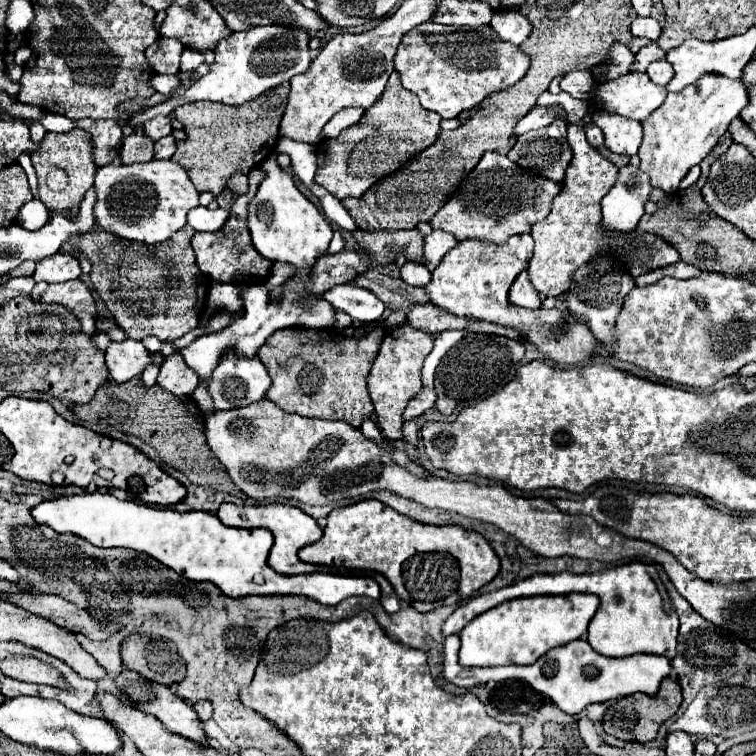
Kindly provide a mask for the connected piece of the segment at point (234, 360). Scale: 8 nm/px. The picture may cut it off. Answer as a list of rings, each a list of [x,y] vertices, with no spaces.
[[[226,353],[210,379],[210,395],[216,409],[248,407],[264,399],[272,379],[258,357],[244,359]]]

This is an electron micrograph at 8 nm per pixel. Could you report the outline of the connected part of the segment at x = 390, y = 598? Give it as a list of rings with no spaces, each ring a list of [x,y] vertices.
[[[374,573],[374,581],[380,585],[380,603],[382,603],[382,607],[386,609],[386,613],[396,613],[398,609],[400,609],[400,605],[398,605],[398,597],[396,597],[396,593],[394,593],[394,589],[392,589],[392,585],[384,579],[384,575],[380,575],[380,573]]]

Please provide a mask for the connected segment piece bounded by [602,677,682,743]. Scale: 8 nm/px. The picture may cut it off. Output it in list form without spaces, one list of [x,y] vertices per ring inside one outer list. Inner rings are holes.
[[[666,677],[654,697],[628,695],[628,697],[622,697],[622,699],[614,701],[614,703],[606,709],[602,727],[604,727],[604,731],[606,731],[608,735],[614,735],[616,739],[636,741],[636,743],[648,743],[648,741],[654,741],[654,739],[656,739],[660,725],[662,725],[668,717],[672,717],[672,715],[678,711],[680,703],[682,703],[680,685],[678,685],[674,679]]]

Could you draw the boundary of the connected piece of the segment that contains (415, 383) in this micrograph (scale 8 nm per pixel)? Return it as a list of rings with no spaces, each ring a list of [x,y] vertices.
[[[410,325],[392,327],[386,331],[386,337],[382,341],[382,347],[368,377],[368,391],[378,415],[378,425],[388,441],[402,439],[402,423],[404,423],[402,411],[410,395],[418,393],[418,389],[422,387],[420,369],[422,369],[422,361],[432,351],[432,339],[434,339],[432,335],[424,331],[416,331]]]

